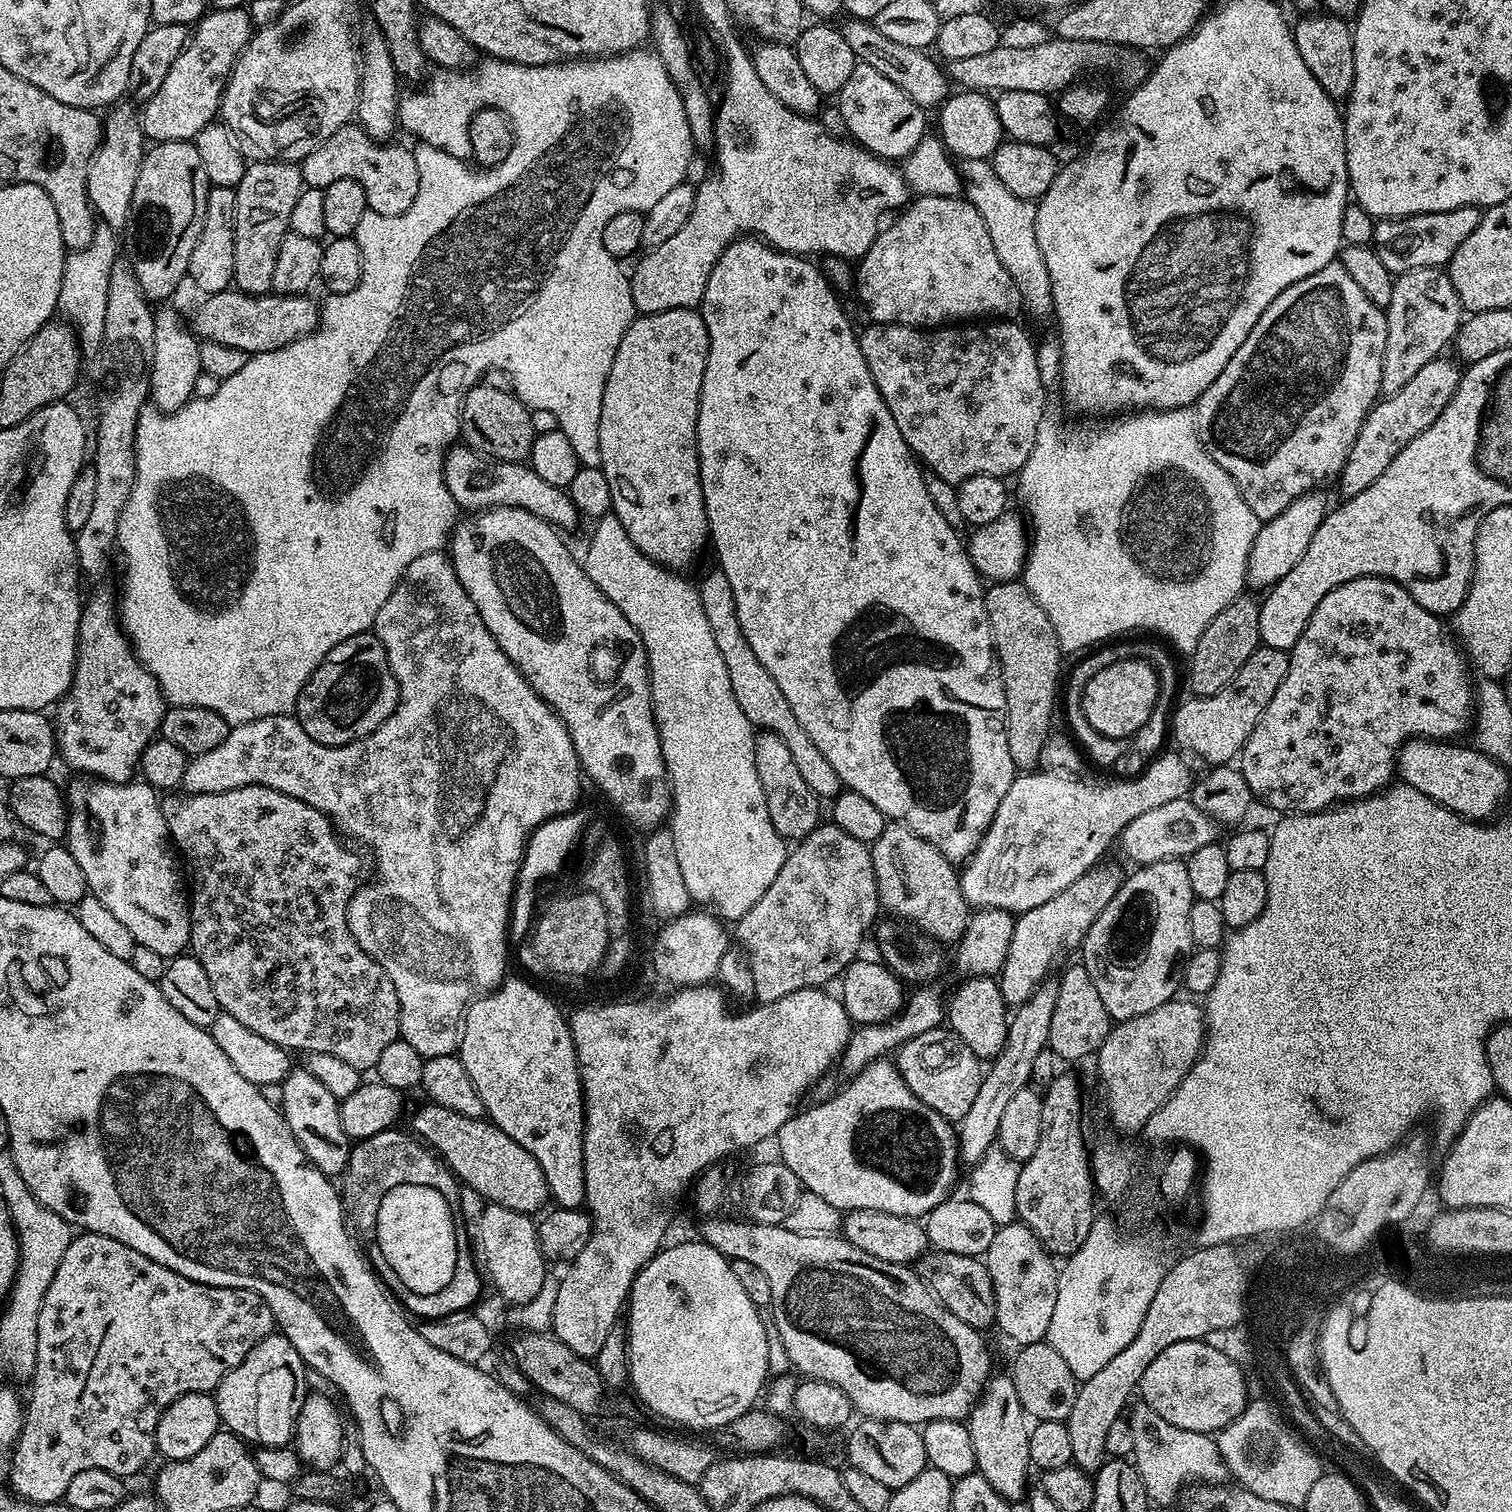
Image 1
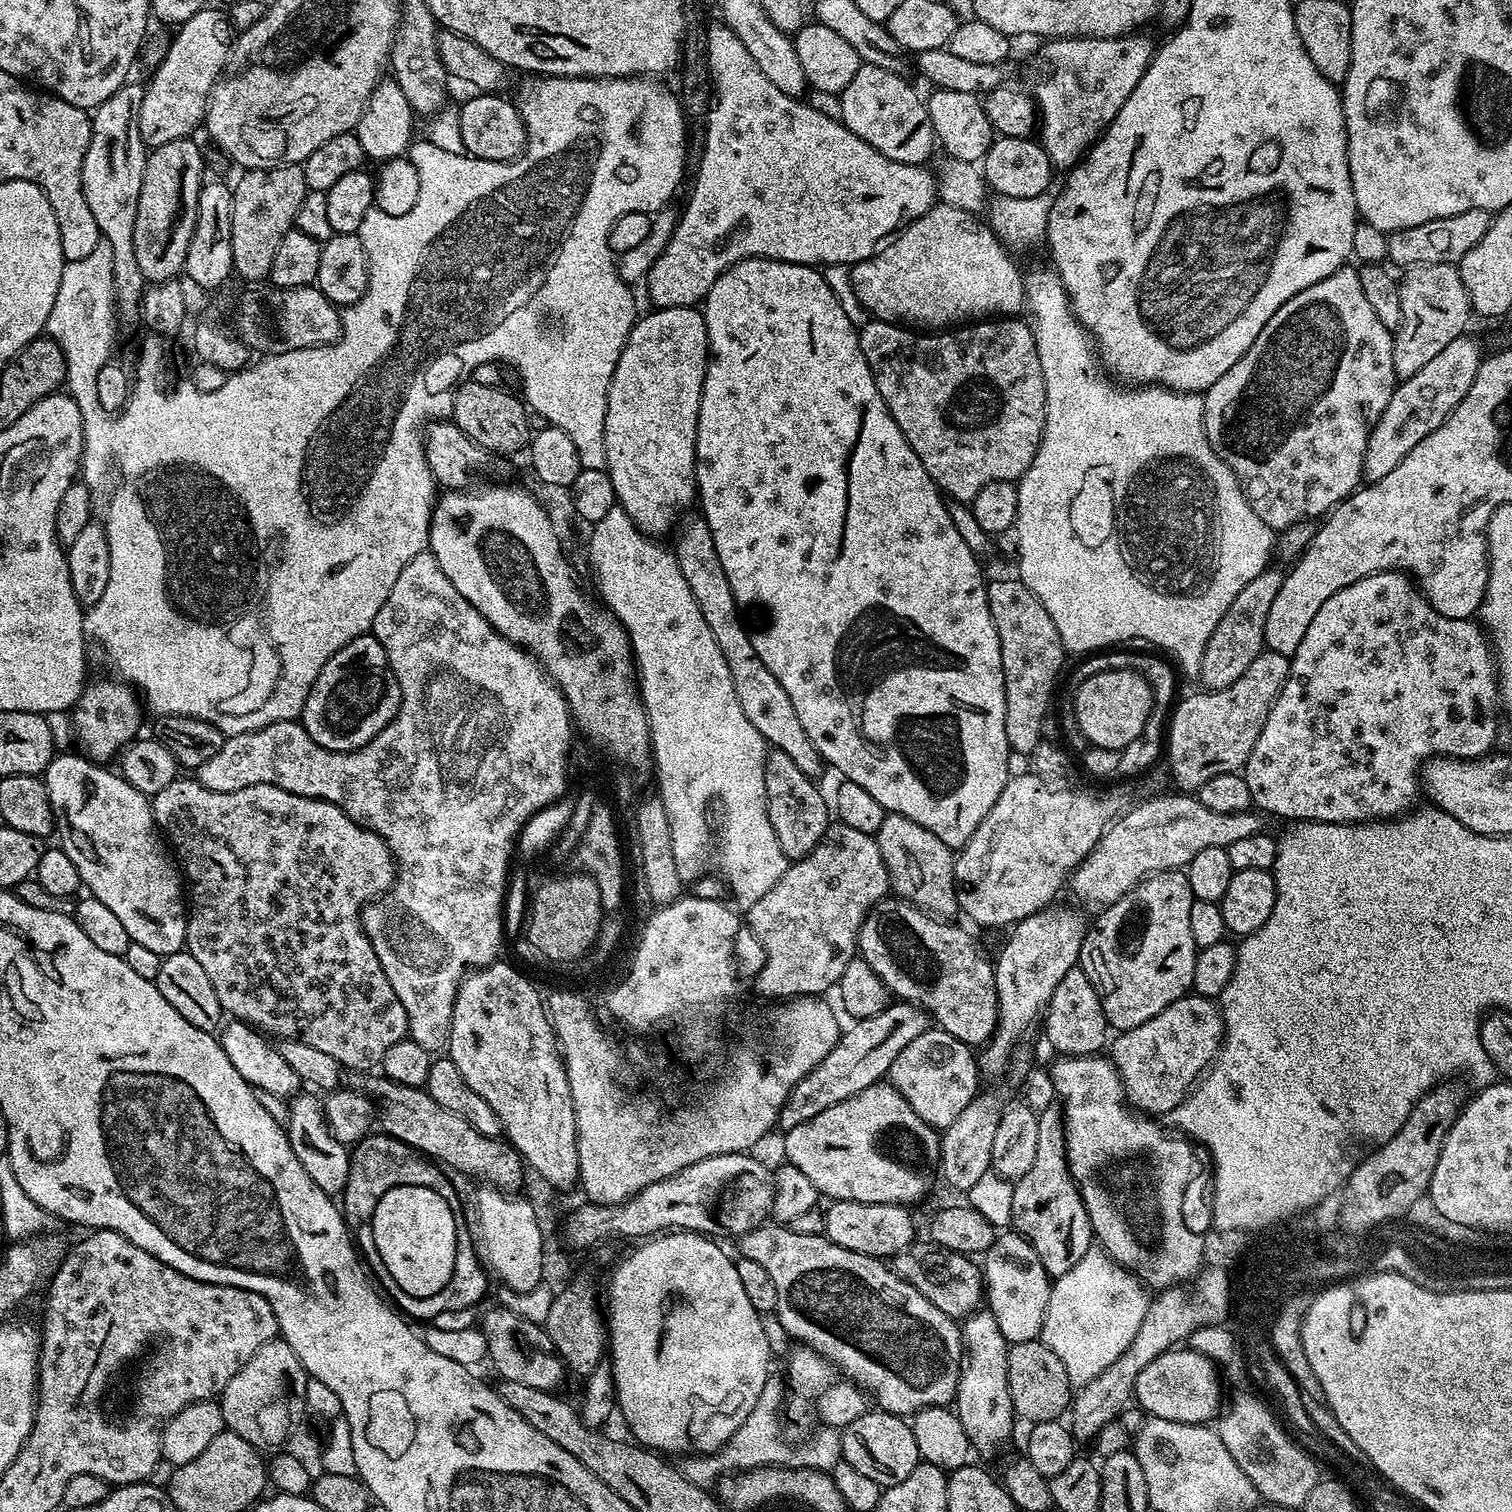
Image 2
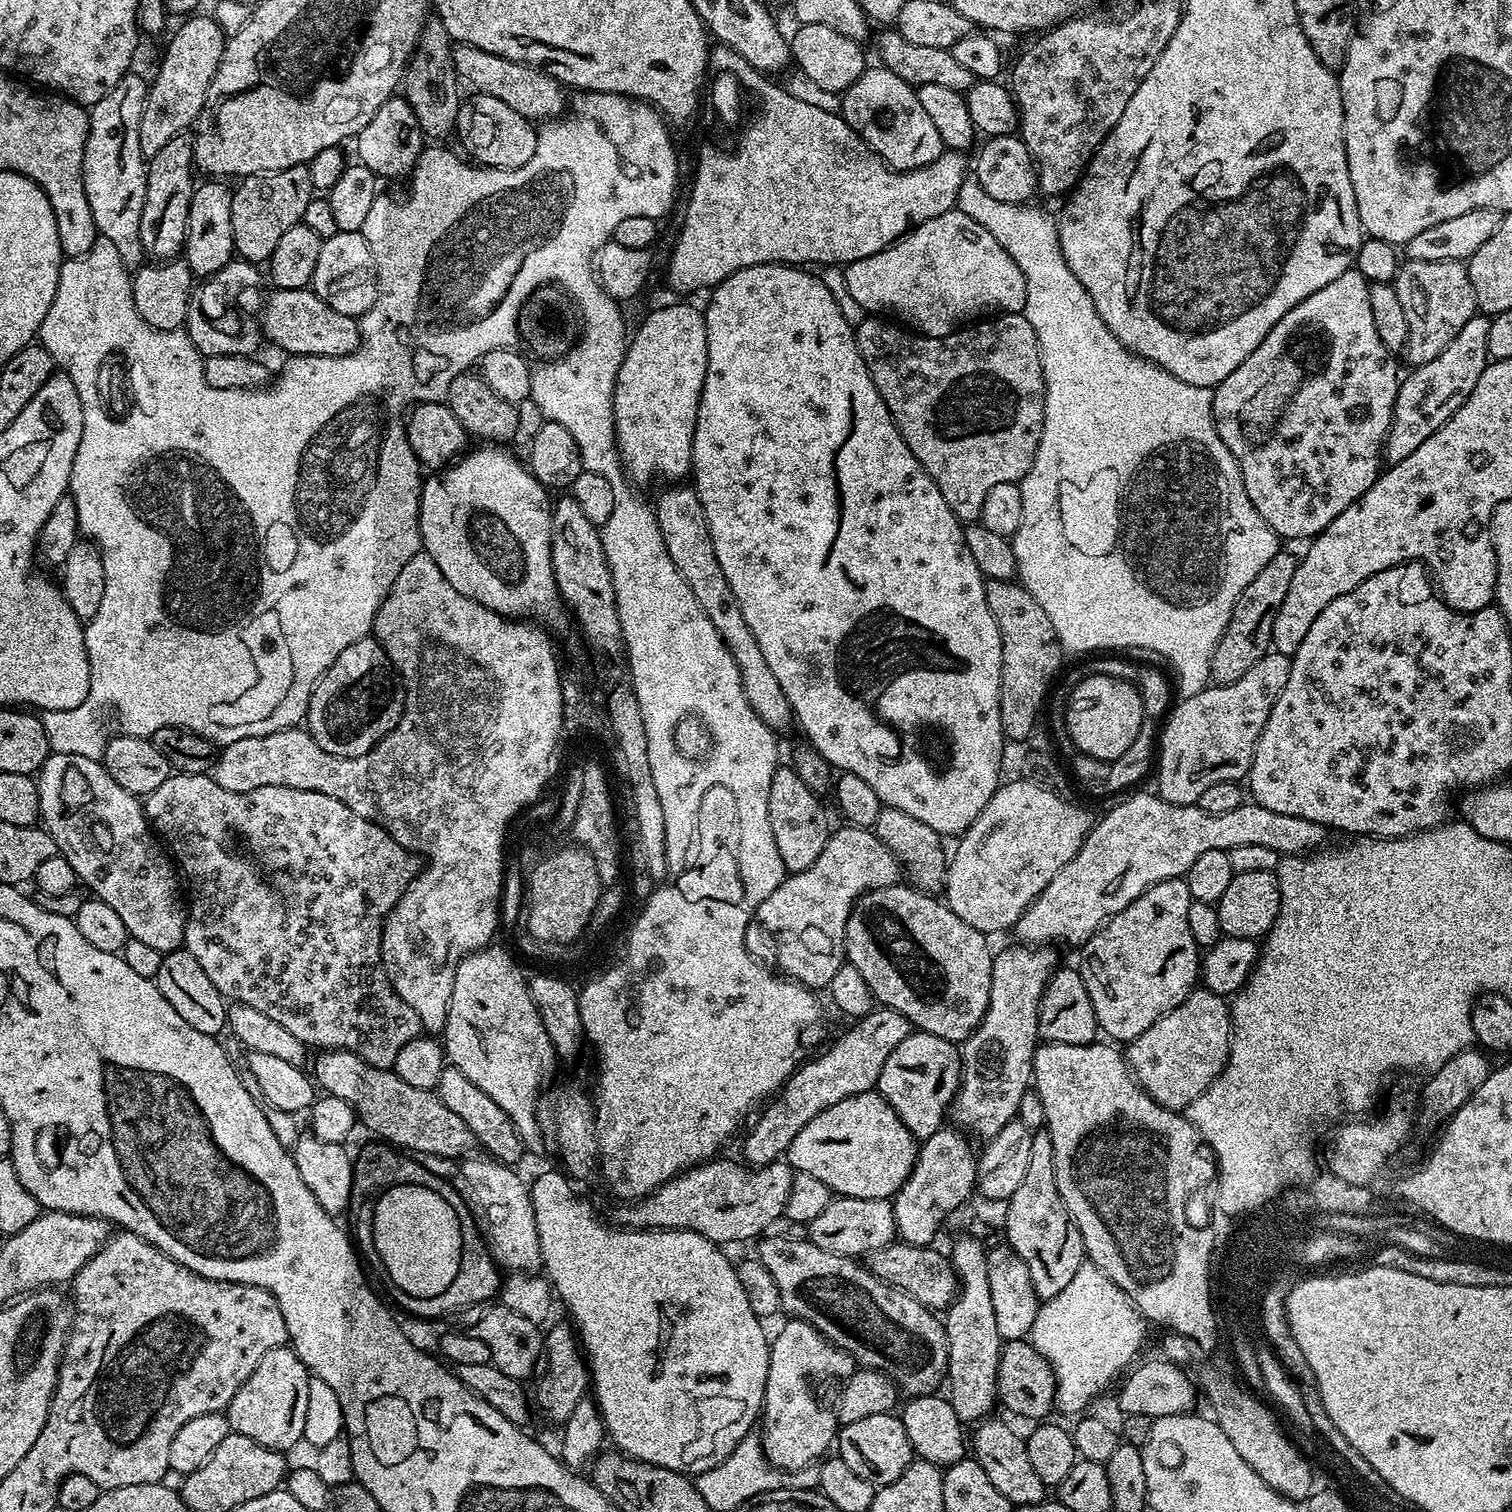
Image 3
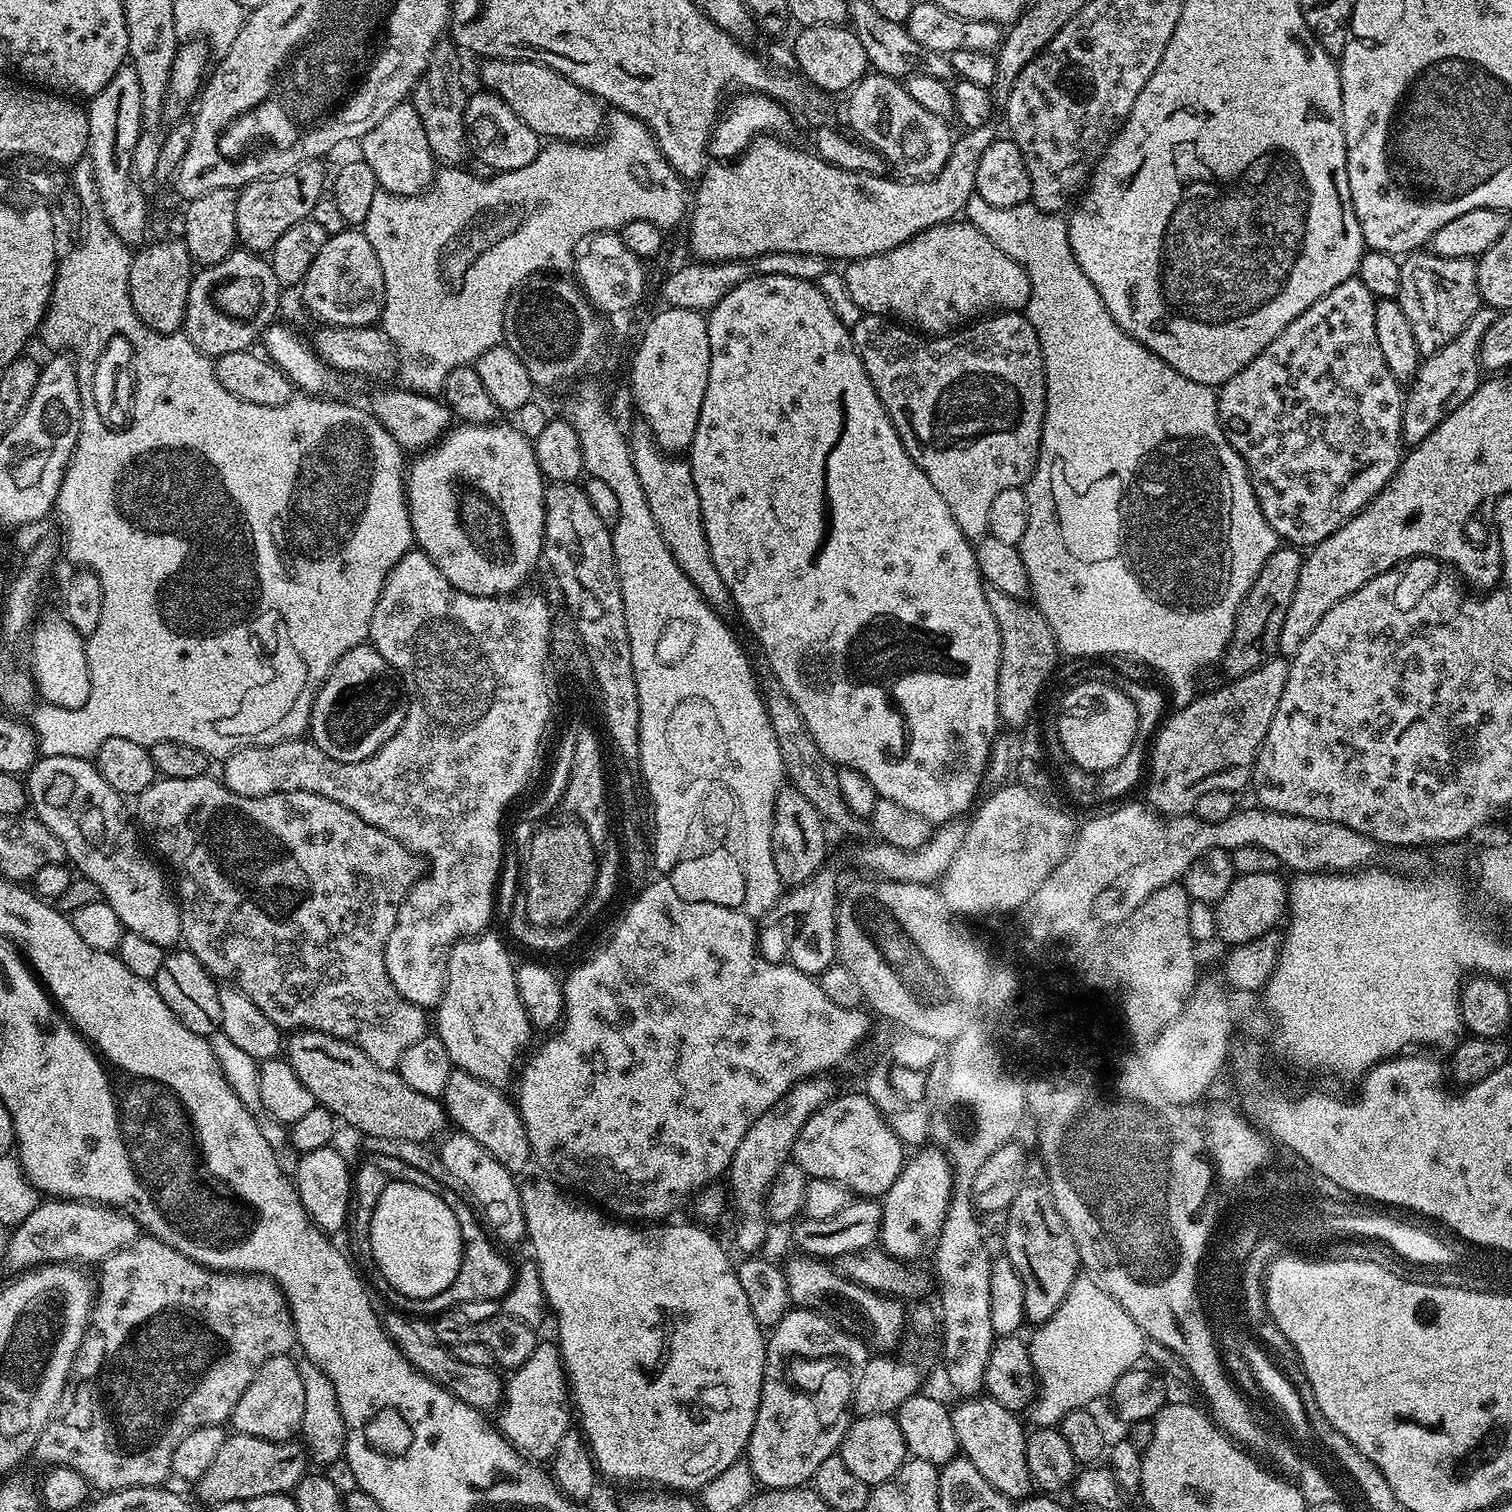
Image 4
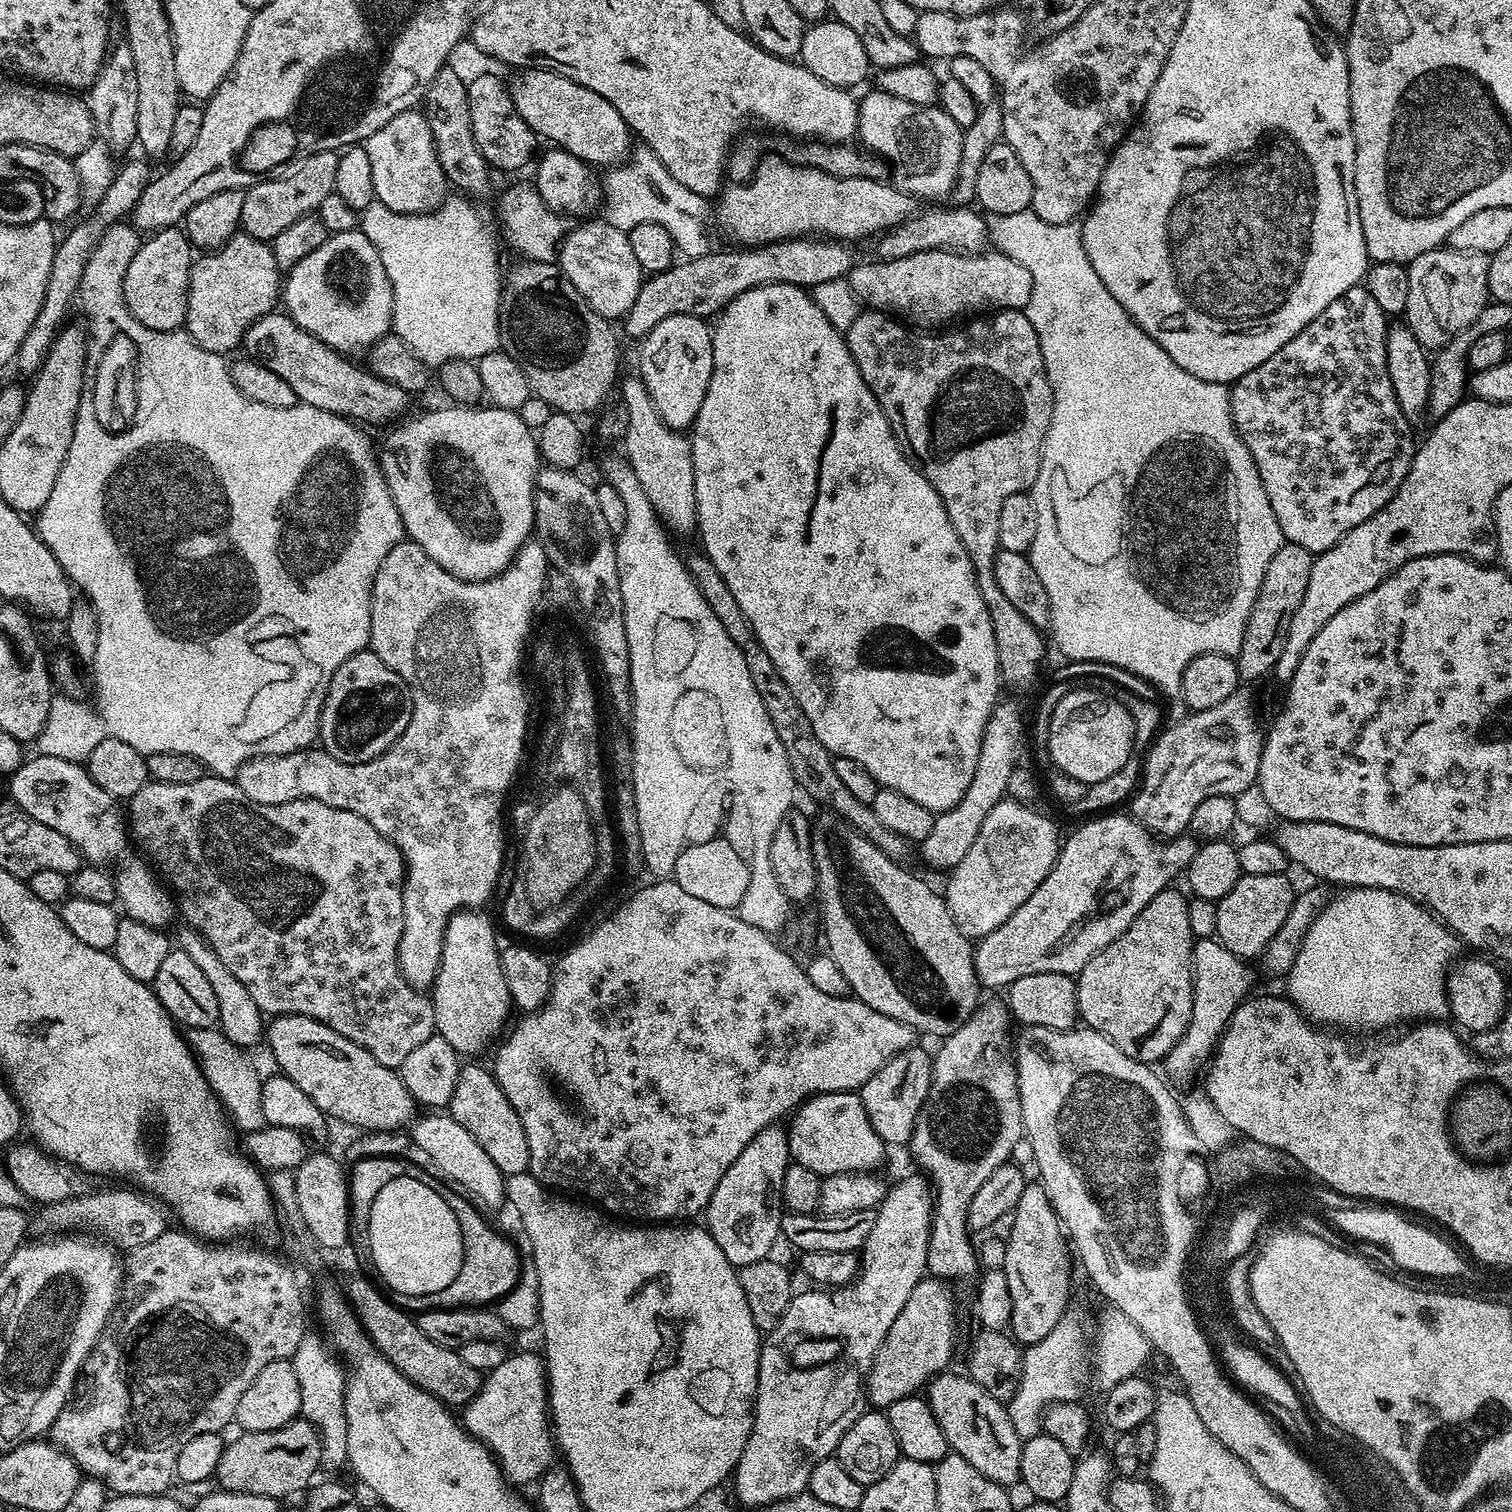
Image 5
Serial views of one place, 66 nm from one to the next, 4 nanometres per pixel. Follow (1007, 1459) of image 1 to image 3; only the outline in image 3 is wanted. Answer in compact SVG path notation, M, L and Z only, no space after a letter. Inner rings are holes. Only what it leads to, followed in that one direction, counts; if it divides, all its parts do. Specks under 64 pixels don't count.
M964 1236L953 1246L950 1259L956 1272L958 1291L956 1299L942 1316L948 1339L946 1398L954 1406L954 1414L958 1414L960 1420L979 1422L998 1404L996 1379L1002 1347L998 1321L994 1319L994 1302L990 1302L990 1274L986 1270L988 1254L979 1239Z

